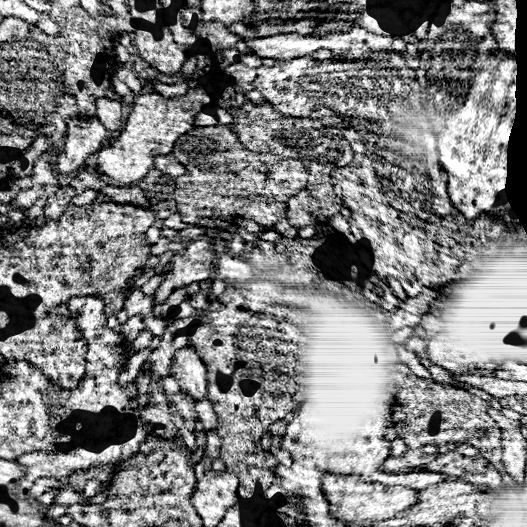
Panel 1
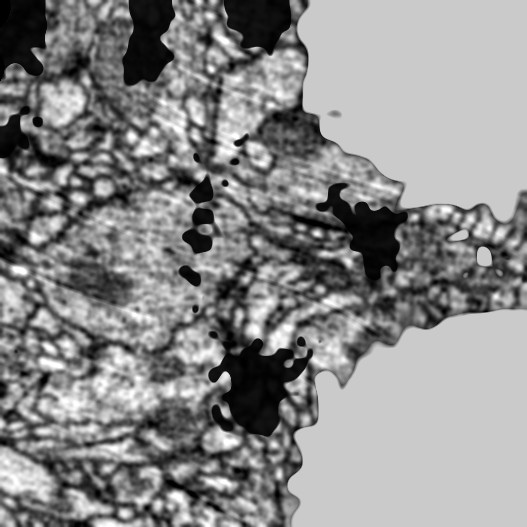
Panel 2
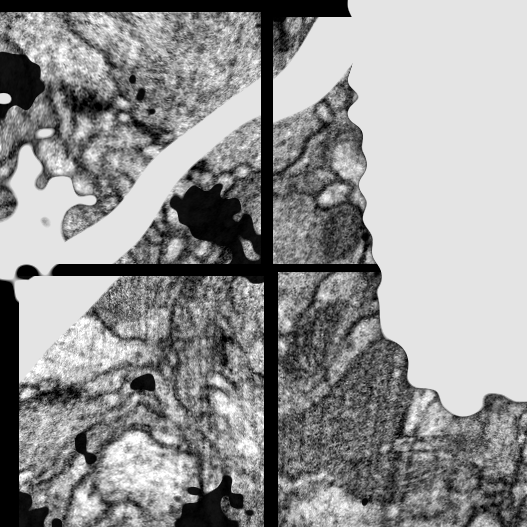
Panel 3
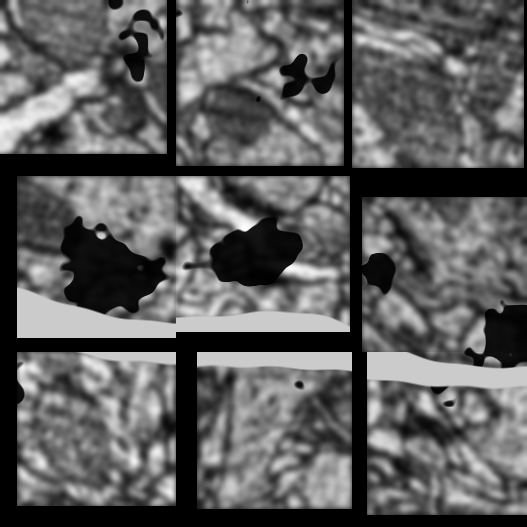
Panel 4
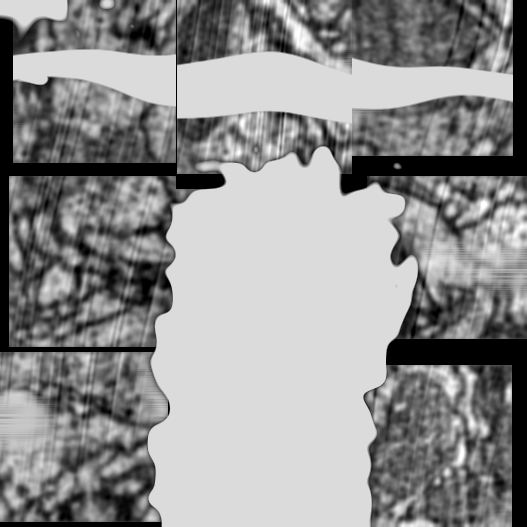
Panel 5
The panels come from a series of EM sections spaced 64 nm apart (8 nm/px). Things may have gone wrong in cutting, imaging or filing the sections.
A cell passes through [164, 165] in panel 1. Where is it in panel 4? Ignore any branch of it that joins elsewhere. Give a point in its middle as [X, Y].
[198, 128]

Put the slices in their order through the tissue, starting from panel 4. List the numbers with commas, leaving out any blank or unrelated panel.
4, 5, 2, 3, 1

